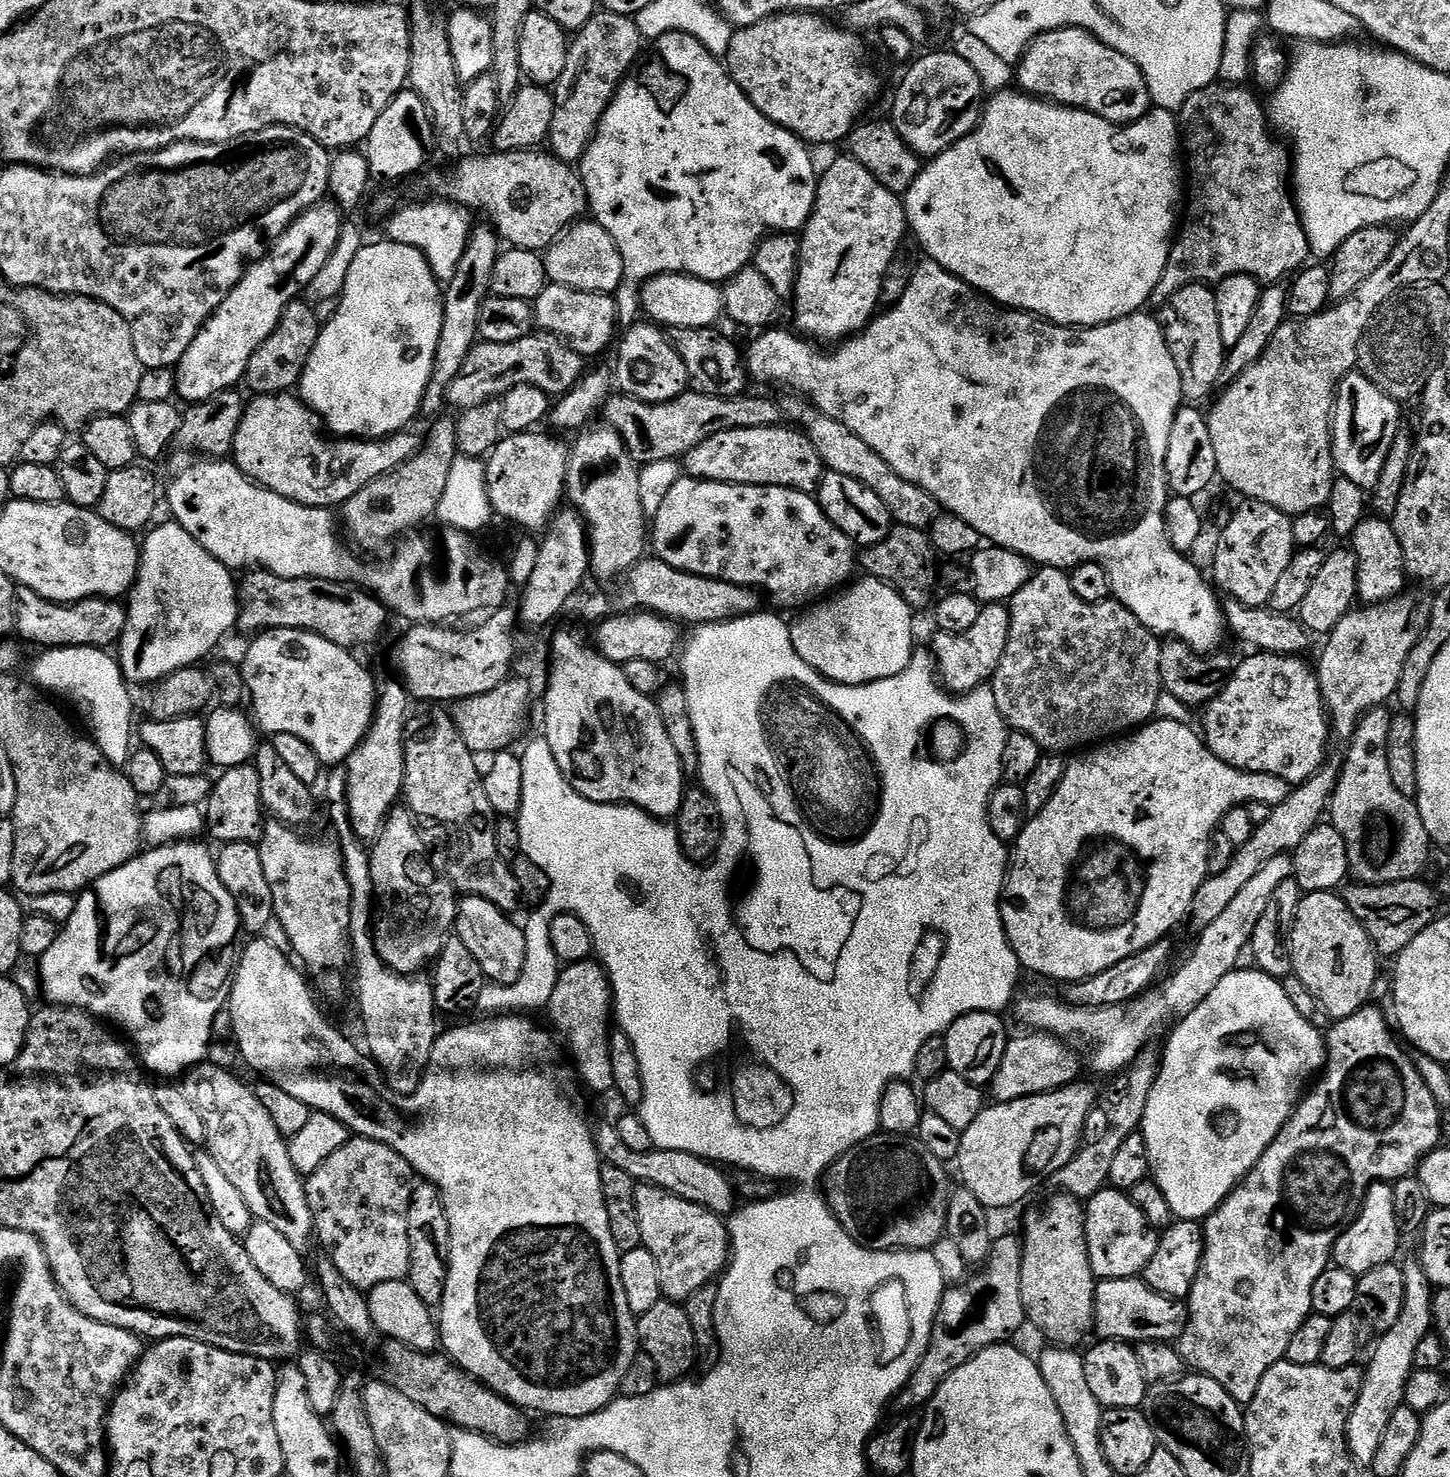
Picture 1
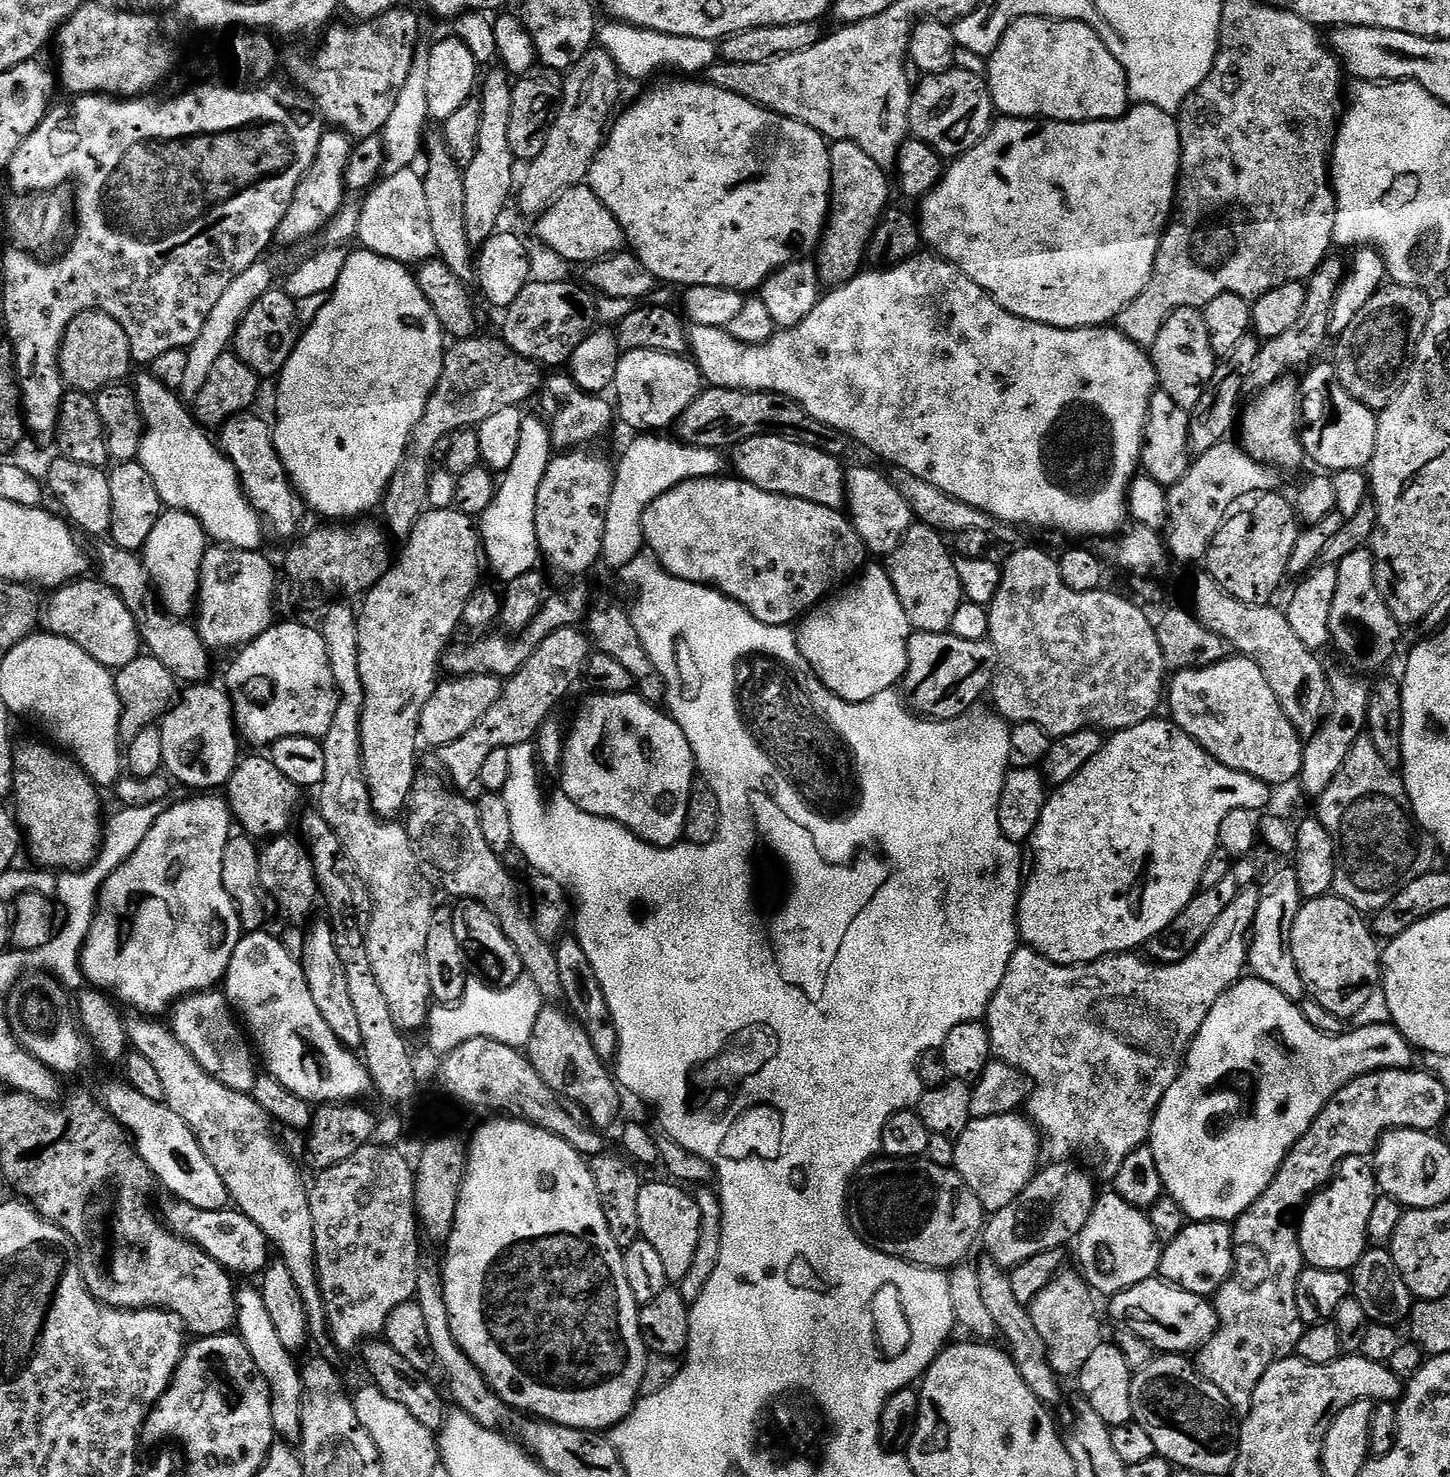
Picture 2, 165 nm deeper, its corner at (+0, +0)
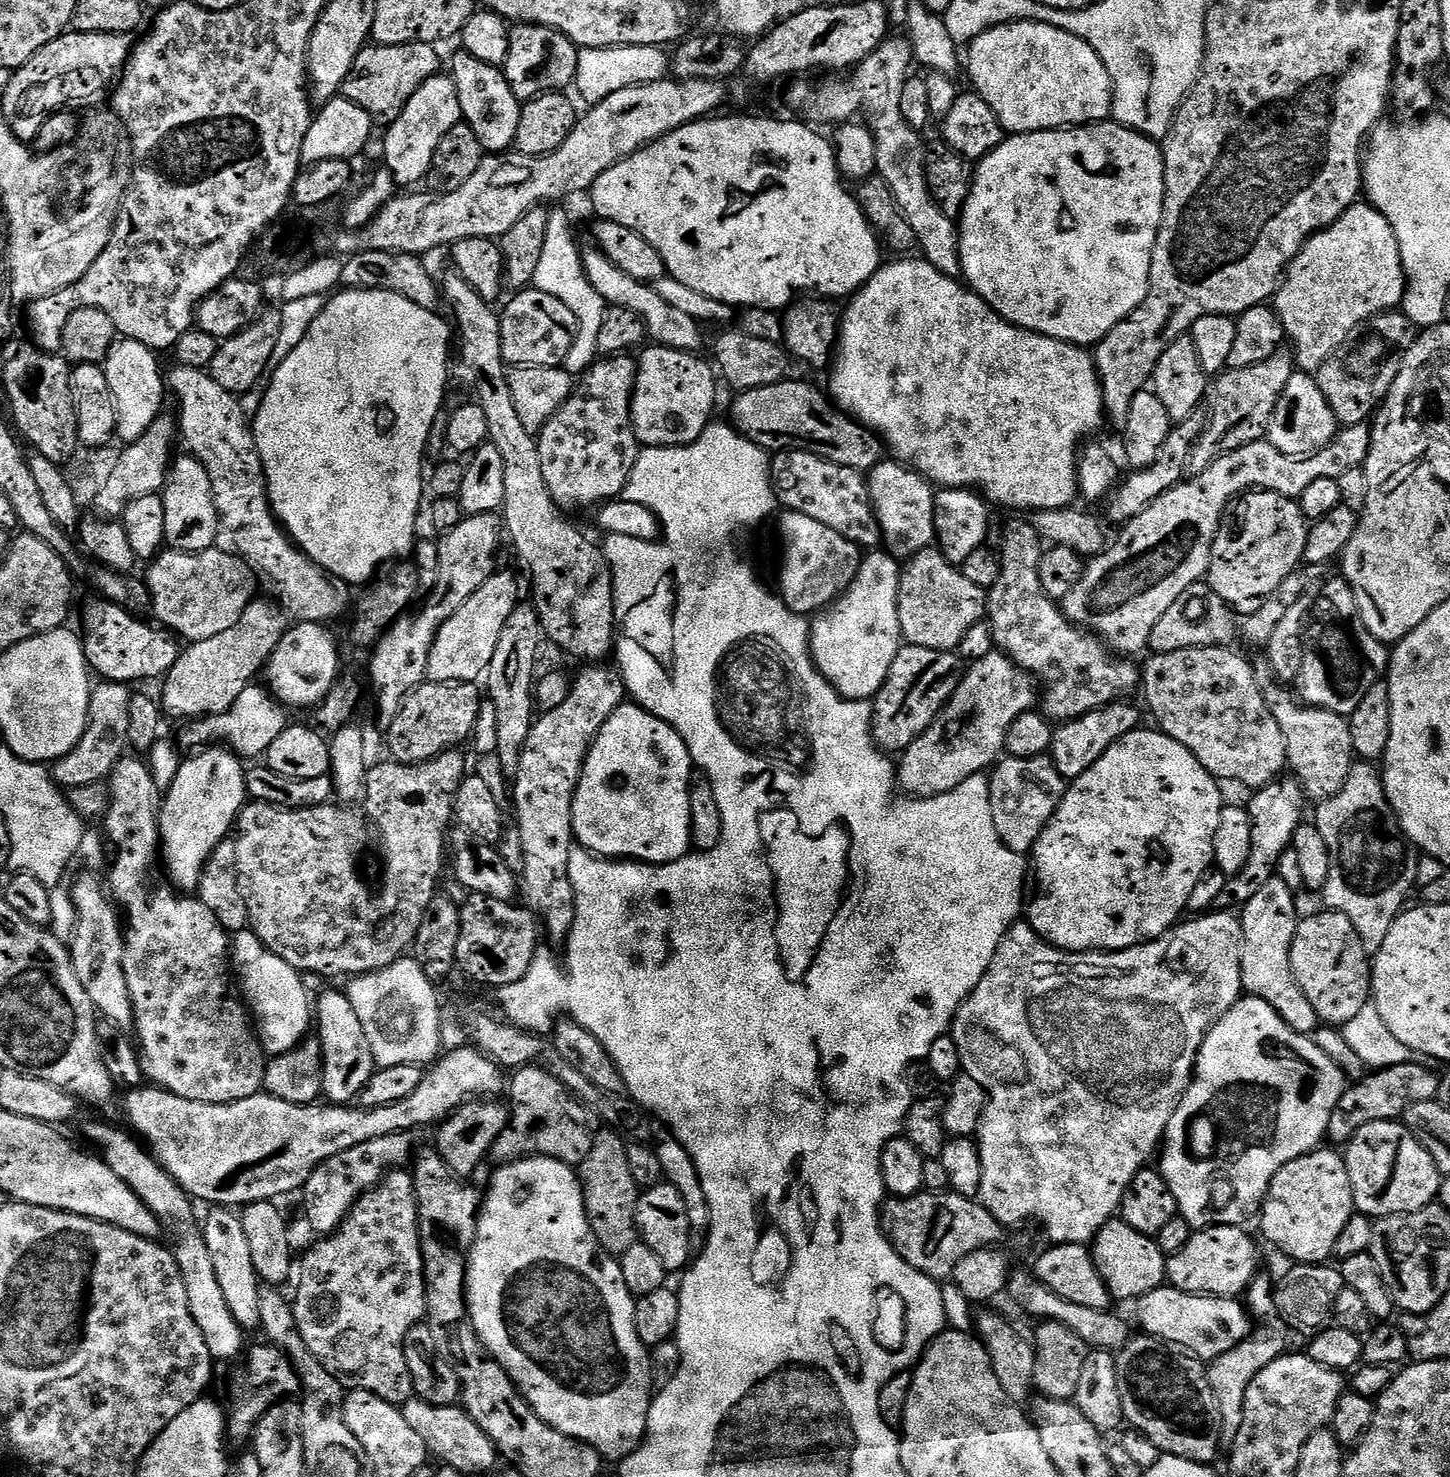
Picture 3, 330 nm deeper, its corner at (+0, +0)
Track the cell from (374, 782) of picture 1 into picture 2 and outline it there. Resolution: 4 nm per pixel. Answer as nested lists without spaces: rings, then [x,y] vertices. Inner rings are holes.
[[[455,507],[432,508],[425,512],[424,517],[420,519],[418,526],[414,528],[403,548],[404,550],[401,554],[399,552],[395,557],[394,563],[388,569],[386,575],[363,597],[362,603],[364,605],[359,605],[356,617],[356,625],[358,626],[358,674],[362,674],[362,686],[364,687],[364,709],[362,710],[362,722],[360,723],[364,777],[368,782],[368,793],[370,794],[372,809],[375,810],[381,820],[389,822],[395,821],[399,817],[396,815],[399,812],[401,815],[407,809],[408,797],[411,796],[412,789],[418,783],[418,775],[416,776],[416,744],[418,745],[420,740],[422,710],[426,706],[426,702],[430,702],[436,685],[441,679],[442,657],[448,645],[453,643],[455,636],[452,635],[455,634],[456,627],[461,627],[468,600],[477,592],[478,585],[480,584],[478,583],[480,580],[480,568],[482,572],[482,541],[477,521],[471,516],[456,511]]]

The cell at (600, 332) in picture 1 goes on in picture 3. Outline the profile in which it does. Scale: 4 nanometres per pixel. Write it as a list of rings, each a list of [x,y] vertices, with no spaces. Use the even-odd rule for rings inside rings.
[[[535,286],[517,291],[513,296],[516,297],[505,306],[504,312],[502,308],[499,313],[504,363],[518,368],[561,367],[566,354],[570,354],[570,346],[576,341],[578,322],[572,311],[563,302],[558,302],[554,294],[546,294]]]

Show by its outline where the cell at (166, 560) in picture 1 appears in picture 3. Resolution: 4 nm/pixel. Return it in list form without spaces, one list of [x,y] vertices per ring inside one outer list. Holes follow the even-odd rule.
[[[191,454],[177,455],[171,462],[170,479],[162,495],[166,506],[166,518],[170,525],[170,544],[177,552],[204,552],[217,543],[216,535],[221,535],[220,515],[214,502],[212,483],[203,466]]]

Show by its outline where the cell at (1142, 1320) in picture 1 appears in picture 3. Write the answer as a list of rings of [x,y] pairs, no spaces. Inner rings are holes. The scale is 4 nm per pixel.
[[[1171,1286],[1155,1288],[1138,1301],[1140,1324],[1145,1333],[1175,1346],[1201,1361],[1216,1360],[1226,1350],[1234,1350],[1254,1331],[1249,1309],[1239,1299],[1226,1296],[1195,1296]]]

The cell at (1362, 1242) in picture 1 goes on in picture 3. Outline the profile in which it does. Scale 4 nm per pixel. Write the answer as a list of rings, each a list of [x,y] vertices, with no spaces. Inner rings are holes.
[[[1321,1146],[1282,1166],[1274,1174],[1268,1197],[1258,1213],[1265,1238],[1296,1264],[1328,1264],[1333,1259],[1338,1238],[1342,1238],[1342,1230],[1346,1230],[1346,1222],[1356,1212],[1350,1170],[1346,1170],[1343,1155],[1331,1150],[1336,1151]]]

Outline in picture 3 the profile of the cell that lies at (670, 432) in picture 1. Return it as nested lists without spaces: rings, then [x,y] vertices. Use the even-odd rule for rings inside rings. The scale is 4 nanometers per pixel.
[[[792,379],[739,393],[732,404],[732,427],[759,448],[773,453],[813,452],[826,462],[865,474],[885,459],[886,445],[877,433],[837,408],[827,391],[819,392],[804,380]]]

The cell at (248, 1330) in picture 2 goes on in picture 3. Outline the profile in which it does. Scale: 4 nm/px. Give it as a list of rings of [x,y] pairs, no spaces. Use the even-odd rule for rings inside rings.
[[[224,1206],[211,1209],[208,1217],[203,1217],[202,1227],[206,1238],[206,1250],[210,1250],[210,1259],[214,1262],[214,1274],[218,1274],[218,1286],[222,1286],[222,1295],[226,1298],[226,1306],[230,1306],[230,1314],[245,1330],[259,1329],[260,1315],[258,1302],[262,1282],[256,1277],[254,1258],[250,1258],[250,1245],[242,1230],[242,1222],[235,1211]]]

